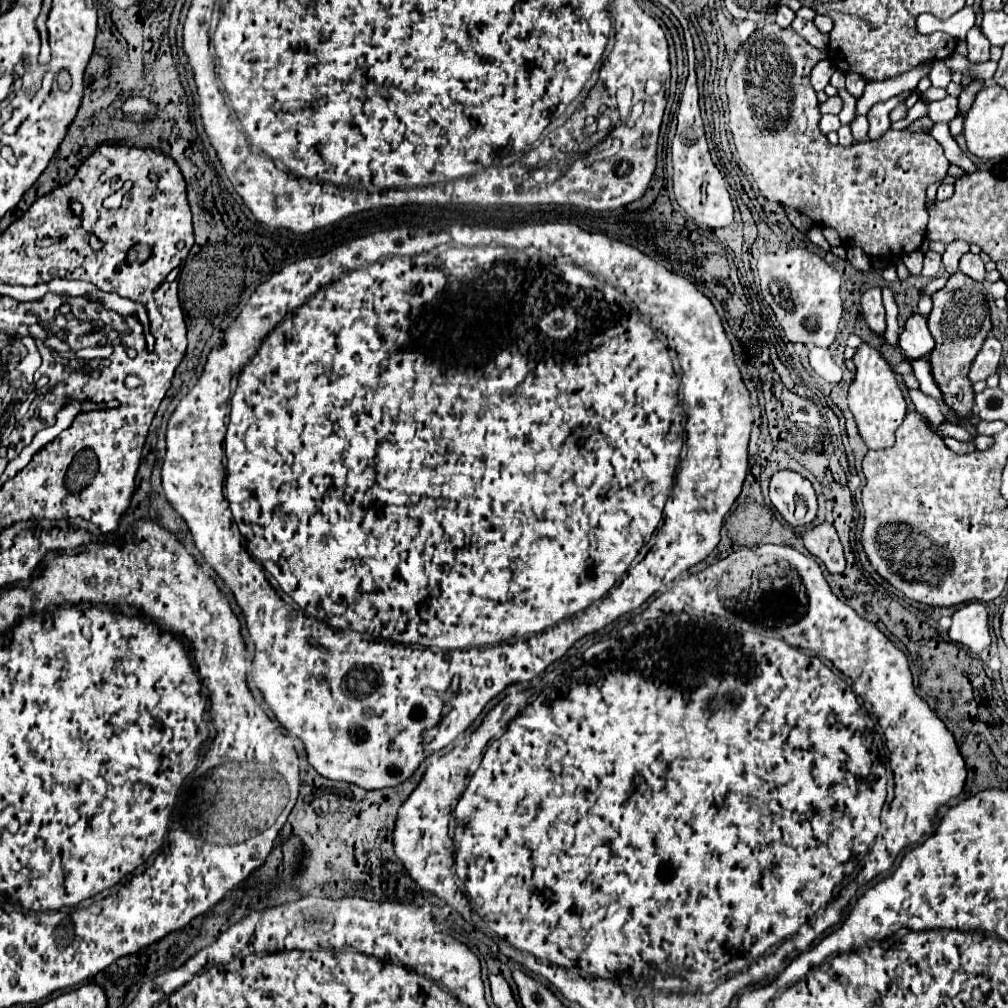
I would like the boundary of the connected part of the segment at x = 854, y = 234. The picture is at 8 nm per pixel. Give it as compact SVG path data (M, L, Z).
M777 23L757 29L739 47L725 81L729 99L729 129L739 159L751 171L763 197L807 215L819 227L833 227L845 247L861 247L867 255L883 259L913 253L925 239L925 227L929 221L925 189L931 183L941 181L949 169L943 147L931 135L909 129L887 131L875 141L861 141L851 147L831 145L819 131L819 101L809 83L811 69L823 59L827 59L825 49L809 45L793 31L793 27L783 29Z

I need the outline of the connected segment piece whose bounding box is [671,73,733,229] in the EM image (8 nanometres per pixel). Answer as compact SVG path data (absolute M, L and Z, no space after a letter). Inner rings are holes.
M689 73L689 79L685 83L685 89L683 89L683 95L679 101L677 133L671 143L673 171L675 171L673 173L673 189L675 189L675 199L677 199L679 207L697 225L707 225L707 227L715 229L715 227L725 227L725 225L733 223L733 205L731 205L725 177L719 173L719 169L711 161L697 101L699 101L699 93L697 93L695 73Z

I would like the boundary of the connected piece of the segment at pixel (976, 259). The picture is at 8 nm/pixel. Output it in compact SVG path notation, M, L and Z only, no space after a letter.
M965 253L959 261L959 271L965 273L967 277L975 279L975 281L981 281L983 283L983 277L985 277L985 267L983 267L983 261L979 255L975 253Z

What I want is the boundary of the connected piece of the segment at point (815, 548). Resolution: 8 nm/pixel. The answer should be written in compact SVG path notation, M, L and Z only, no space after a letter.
M819 523L813 529L807 529L803 535L803 545L805 549L823 561L829 573L841 573L845 569L845 557L843 557L843 547L837 537L837 531L829 523Z

